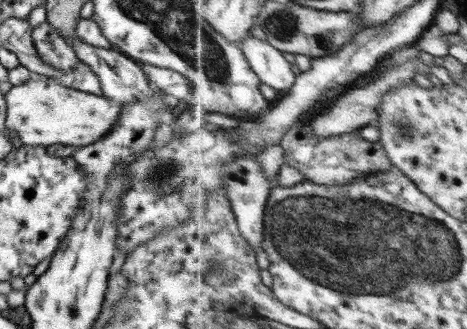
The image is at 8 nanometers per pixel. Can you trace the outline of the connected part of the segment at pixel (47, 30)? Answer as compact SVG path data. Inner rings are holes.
M47 21L32 28L31 38L39 58L56 70L70 72L80 61L68 41Z

